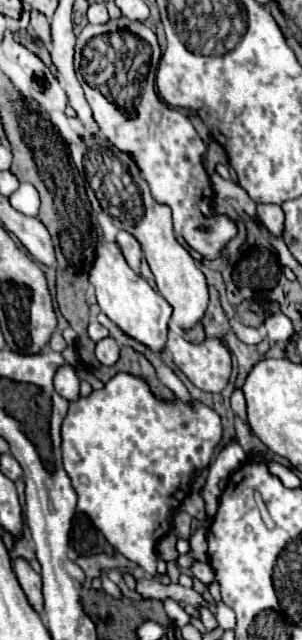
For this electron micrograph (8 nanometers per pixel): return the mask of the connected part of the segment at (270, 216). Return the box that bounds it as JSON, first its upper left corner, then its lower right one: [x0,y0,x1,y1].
[256,204,284,238]

